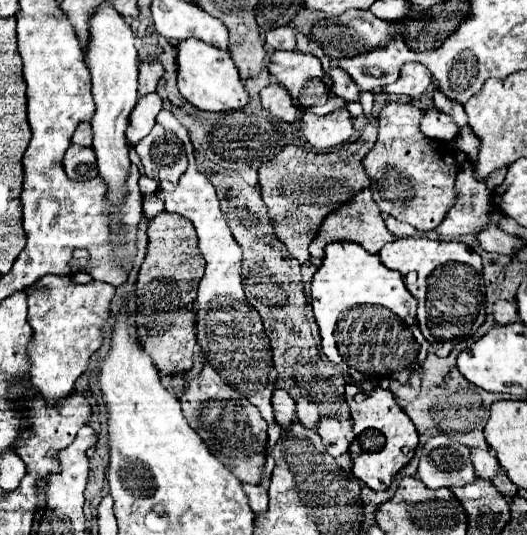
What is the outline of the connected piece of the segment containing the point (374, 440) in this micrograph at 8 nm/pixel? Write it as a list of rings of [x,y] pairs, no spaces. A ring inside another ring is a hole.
[[[346,385],[346,401],[352,409],[356,439],[350,447],[354,461],[352,473],[374,491],[386,491],[392,479],[404,469],[418,447],[418,433],[404,409],[394,401],[394,395],[376,387],[374,391],[362,391],[356,385]]]

